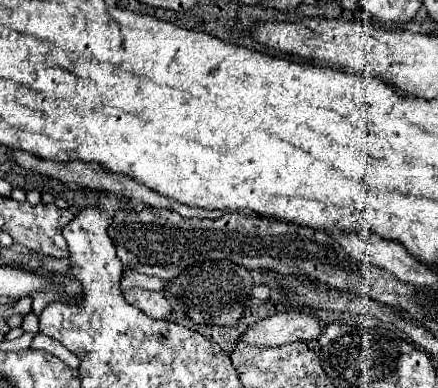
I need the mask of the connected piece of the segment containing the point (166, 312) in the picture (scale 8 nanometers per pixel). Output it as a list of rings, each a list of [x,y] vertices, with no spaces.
[[[129,289],[123,295],[125,295],[127,303],[141,309],[151,319],[169,319],[171,317],[173,309],[171,309],[171,305],[163,293],[145,291],[145,289]]]

